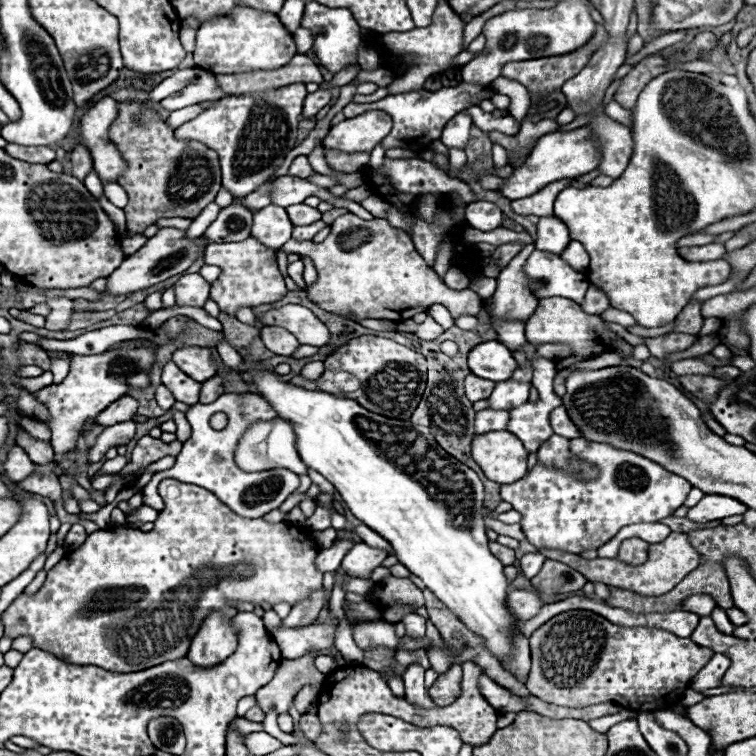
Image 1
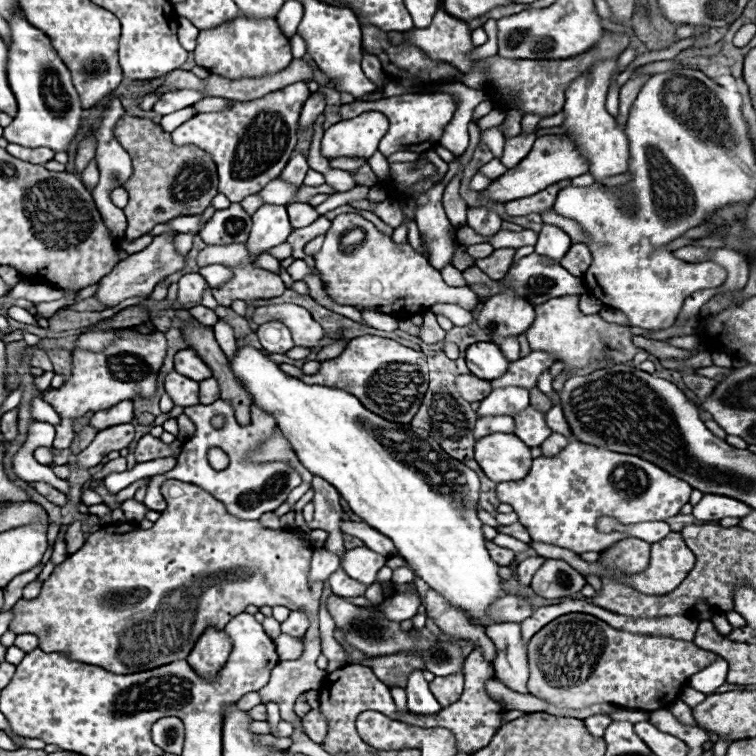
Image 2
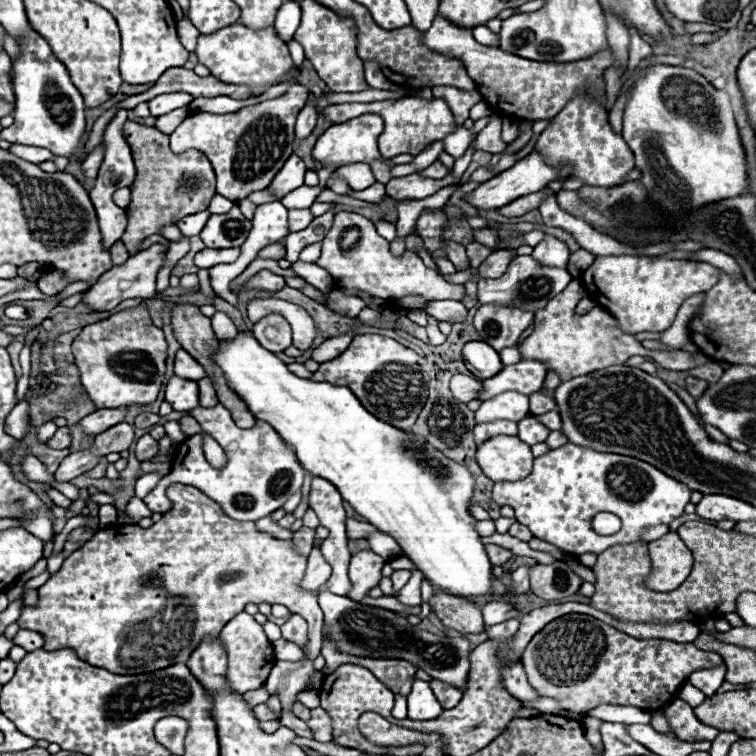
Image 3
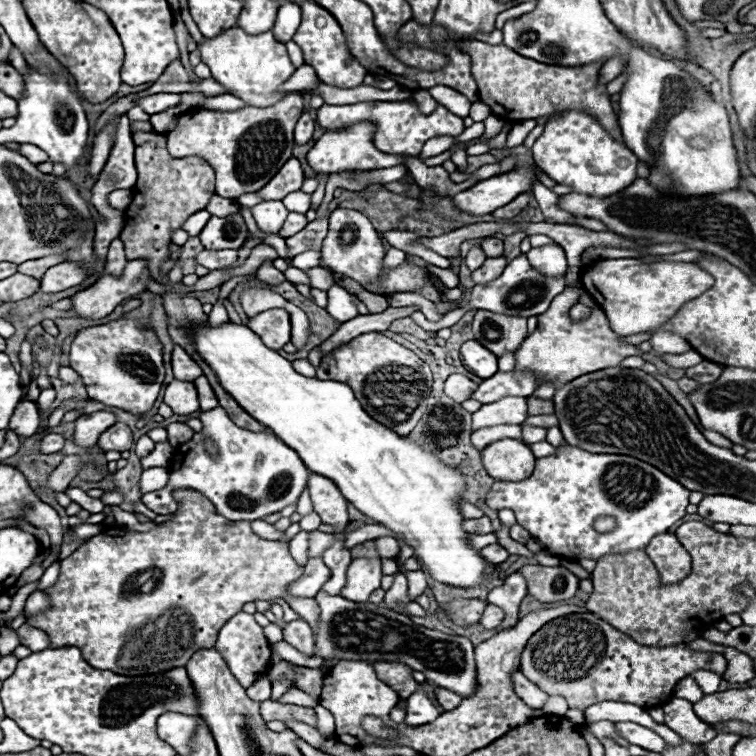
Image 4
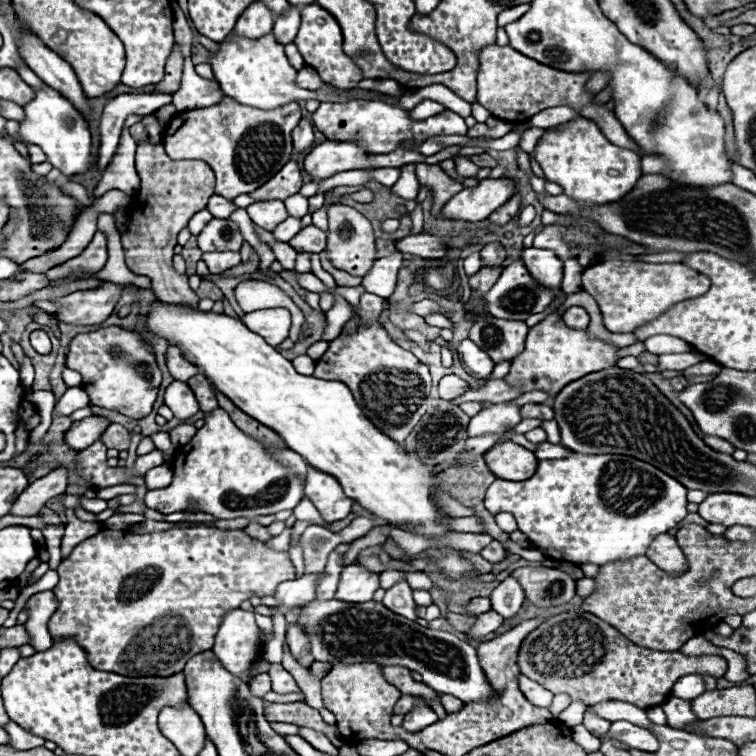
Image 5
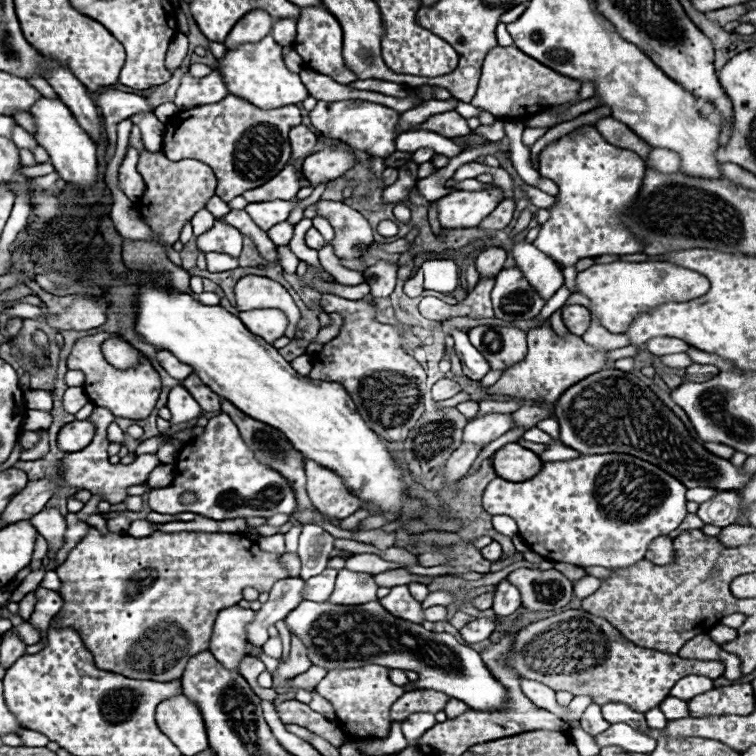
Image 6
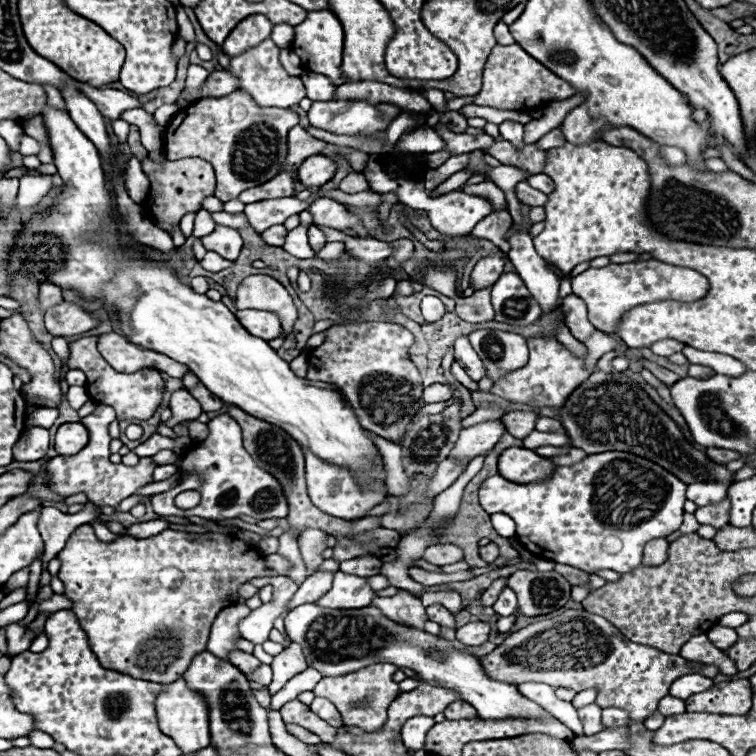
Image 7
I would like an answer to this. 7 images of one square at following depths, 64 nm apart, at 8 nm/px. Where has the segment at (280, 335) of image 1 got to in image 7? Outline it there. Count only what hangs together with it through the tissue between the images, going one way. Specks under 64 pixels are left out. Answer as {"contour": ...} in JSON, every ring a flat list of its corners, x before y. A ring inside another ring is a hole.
{"contour":[[238,310,236,318,250,330,250,334,262,338,262,340,272,340,280,336,280,320,272,312,264,310]]}

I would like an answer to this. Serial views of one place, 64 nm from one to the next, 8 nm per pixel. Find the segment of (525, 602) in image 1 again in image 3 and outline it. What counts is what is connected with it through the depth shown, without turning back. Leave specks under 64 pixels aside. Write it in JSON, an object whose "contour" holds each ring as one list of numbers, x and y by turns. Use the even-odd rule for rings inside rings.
{"contour":[[488,602,484,604,482,614,484,614,484,626,494,626,510,618,520,618,518,610,514,610,512,604,508,602]]}

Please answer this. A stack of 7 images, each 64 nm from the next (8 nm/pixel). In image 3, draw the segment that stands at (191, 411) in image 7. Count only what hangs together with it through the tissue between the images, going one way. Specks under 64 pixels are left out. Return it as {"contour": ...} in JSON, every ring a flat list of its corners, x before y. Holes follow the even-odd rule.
{"contour":[[172,376,166,384,166,388,184,388,184,390,166,390,166,402,172,404,176,412,188,412,198,408,198,384]]}

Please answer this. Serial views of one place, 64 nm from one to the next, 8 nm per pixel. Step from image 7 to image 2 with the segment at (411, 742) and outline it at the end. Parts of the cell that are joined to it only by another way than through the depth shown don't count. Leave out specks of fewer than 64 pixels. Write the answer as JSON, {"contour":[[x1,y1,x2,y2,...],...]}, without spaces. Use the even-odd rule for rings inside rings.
{"contour":[[414,670,408,678,408,710,412,714,436,714,442,706,432,696,428,682,422,676,422,670]]}

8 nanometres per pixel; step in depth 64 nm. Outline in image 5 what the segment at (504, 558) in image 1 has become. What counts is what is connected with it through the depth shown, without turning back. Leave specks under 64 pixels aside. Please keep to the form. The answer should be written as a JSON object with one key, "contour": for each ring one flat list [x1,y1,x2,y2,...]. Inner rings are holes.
{"contour":[[492,540,482,552,480,552,488,562,500,562,500,560,504,560,506,558,506,550,502,548,502,544,500,542,496,542,496,540]]}

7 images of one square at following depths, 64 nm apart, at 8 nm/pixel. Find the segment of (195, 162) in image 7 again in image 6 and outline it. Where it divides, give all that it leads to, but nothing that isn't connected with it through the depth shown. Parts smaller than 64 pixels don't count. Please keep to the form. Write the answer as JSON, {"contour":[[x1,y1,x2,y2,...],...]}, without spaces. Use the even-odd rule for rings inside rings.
{"contour":[[144,150,138,160,138,172,142,174,146,182,146,194,136,202,136,208,146,224,154,232,162,236,166,244,174,244,180,236,180,230,186,220,190,220,198,210,206,206,206,202,214,196,216,178,210,166,198,160,182,160,182,162,170,162,162,150,160,152,148,152]]}

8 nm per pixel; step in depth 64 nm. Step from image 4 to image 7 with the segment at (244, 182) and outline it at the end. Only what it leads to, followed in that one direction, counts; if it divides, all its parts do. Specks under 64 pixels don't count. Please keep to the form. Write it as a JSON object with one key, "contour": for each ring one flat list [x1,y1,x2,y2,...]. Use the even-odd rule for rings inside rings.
{"contour":[[244,90,220,98,202,98,180,110,166,126,164,146,168,160,202,158,214,166,214,196,222,202,238,198,240,192,260,186,280,174,286,160,288,130,298,124,298,114,286,108,264,108]]}

